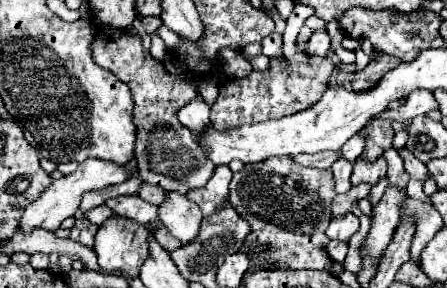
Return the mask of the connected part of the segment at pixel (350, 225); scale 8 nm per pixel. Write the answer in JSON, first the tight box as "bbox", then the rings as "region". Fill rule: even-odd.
{"bbox":[326,215,358,241],"region":[[[348,215],[342,219],[332,219],[328,229],[326,229],[326,237],[328,239],[338,239],[338,241],[350,241],[350,237],[358,231],[358,217],[356,215]]]}

